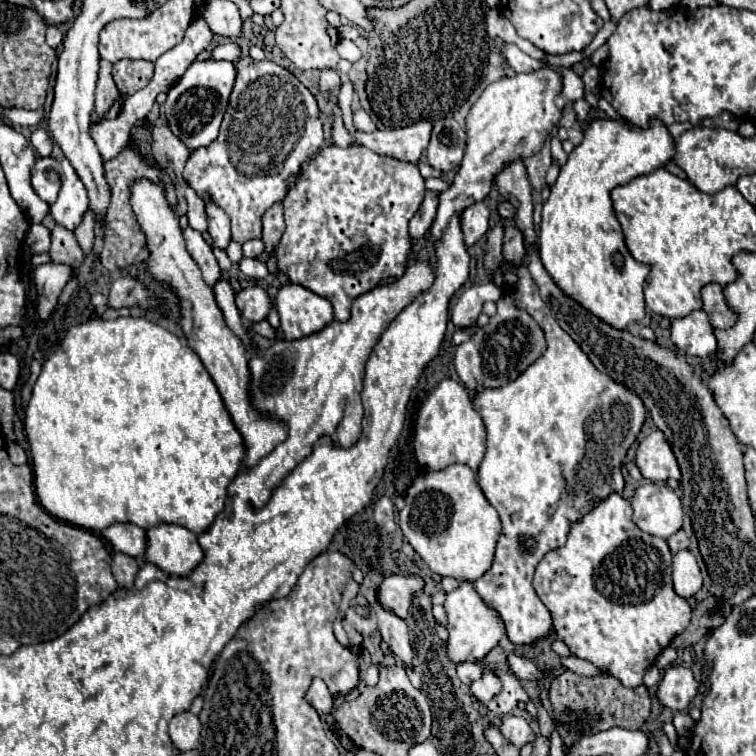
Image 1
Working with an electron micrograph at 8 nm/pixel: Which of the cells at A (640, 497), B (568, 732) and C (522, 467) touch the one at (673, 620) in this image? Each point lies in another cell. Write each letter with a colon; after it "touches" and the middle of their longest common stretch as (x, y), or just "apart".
A: touches (642, 529)
B: touches (622, 683)
C: touches (560, 547)

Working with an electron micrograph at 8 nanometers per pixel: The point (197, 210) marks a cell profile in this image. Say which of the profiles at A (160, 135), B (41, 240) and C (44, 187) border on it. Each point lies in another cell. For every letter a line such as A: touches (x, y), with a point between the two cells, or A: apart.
A: touches (185, 198)
B: apart
C: apart

